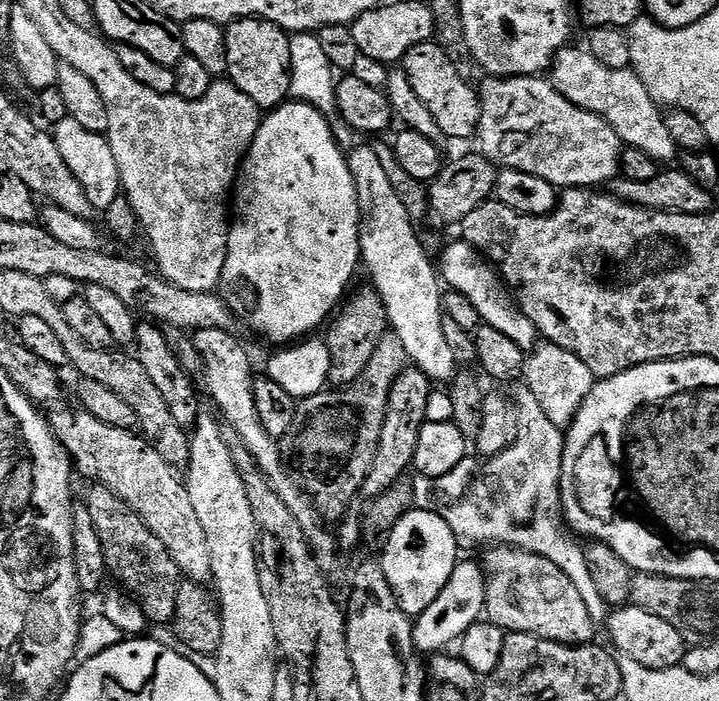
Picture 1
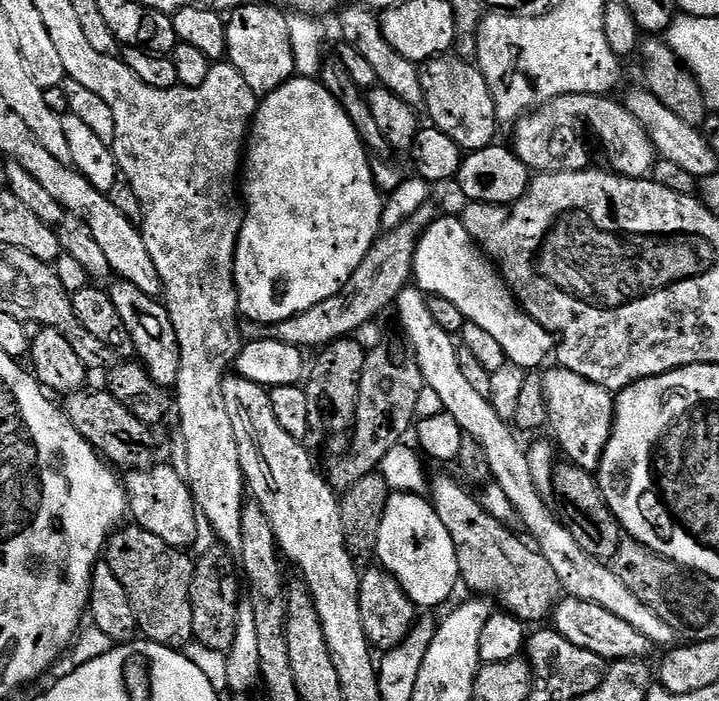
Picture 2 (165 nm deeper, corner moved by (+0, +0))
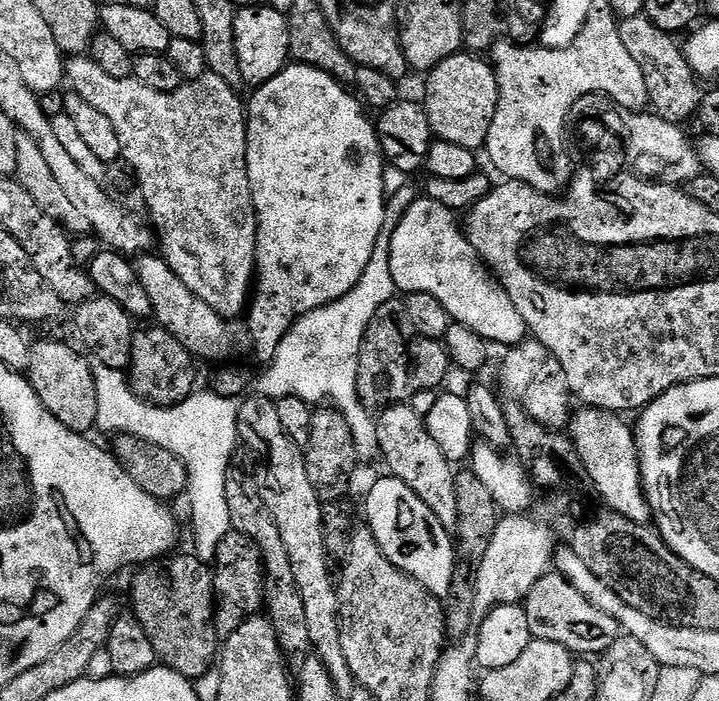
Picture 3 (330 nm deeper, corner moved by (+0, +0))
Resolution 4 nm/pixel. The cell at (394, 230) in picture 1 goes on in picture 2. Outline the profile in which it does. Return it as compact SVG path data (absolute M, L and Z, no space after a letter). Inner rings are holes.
M415 286L403 288L398 294L394 312L400 315L400 324L404 327L403 339L416 355L418 370L422 370L425 385L430 390L435 390L438 398L442 398L445 412L452 415L454 422L458 422L464 434L474 438L474 442L482 446L486 454L486 462L490 464L492 471L491 479L505 492L519 522L521 520L525 530L529 532L527 535L544 555L546 562L550 562L554 574L558 574L561 589L571 599L594 602L602 606L602 610L610 610L614 618L622 618L622 622L630 622L630 626L634 626L638 634L644 634L646 638L650 638L653 646L675 645L678 637L672 628L666 626L666 622L662 622L662 618L658 618L658 614L654 614L654 610L650 610L646 602L641 602L635 594L630 594L629 588L622 582L618 582L618 574L614 574L605 561L595 560L593 556L586 554L586 550L582 550L582 546L574 542L574 534L570 534L570 530L559 515L553 509L551 512L544 505L545 497L541 495L538 486L534 484L534 478L531 477L525 445L522 446L516 441L517 433L513 425L507 420L498 418L498 413L494 411L494 406L488 398L477 394L471 388L470 382L462 375L462 366L458 366L456 353L457 341L452 334L442 330L442 327L436 324L430 314L428 299L429 297Z

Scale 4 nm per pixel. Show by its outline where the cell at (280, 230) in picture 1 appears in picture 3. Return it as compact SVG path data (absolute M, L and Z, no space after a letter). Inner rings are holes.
M289 63L270 82L259 85L246 104L248 118L248 141L246 142L246 166L250 178L252 201L256 211L256 271L254 273L254 295L246 308L246 323L252 335L255 355L260 355L264 362L271 361L276 347L282 338L292 329L292 323L310 310L318 310L346 294L362 278L362 270L370 263L370 254L384 229L384 209L386 197L383 192L383 170L386 165L384 153L380 151L380 137L376 135L375 123L370 119L365 105L349 89L322 70L309 64Z

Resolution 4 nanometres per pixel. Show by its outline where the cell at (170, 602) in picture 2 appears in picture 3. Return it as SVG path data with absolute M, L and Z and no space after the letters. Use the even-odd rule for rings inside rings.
M169 554L135 569L130 612L136 617L142 630L150 634L157 661L163 667L195 682L212 670L218 660L212 570L195 554L176 555Z

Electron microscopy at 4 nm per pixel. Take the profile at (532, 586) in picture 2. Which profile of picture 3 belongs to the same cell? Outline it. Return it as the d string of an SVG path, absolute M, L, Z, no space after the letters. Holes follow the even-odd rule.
M411 403L390 404L378 416L378 446L383 463L388 463L387 471L402 481L430 510L434 510L434 518L442 522L449 530L455 529L458 522L458 494L456 493L457 469L453 461L442 454L434 438L424 425L424 417L413 410Z

